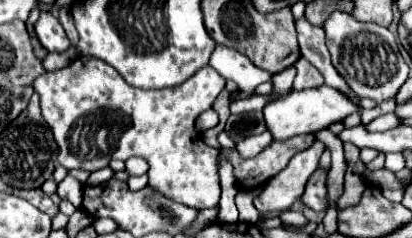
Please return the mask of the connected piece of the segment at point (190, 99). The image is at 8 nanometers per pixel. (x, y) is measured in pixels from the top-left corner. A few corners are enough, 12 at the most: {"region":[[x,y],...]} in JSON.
{"region":[[77,56],[35,92],[67,170],[141,156],[149,184],[219,204],[219,150],[195,120],[225,84],[127,84]]}

